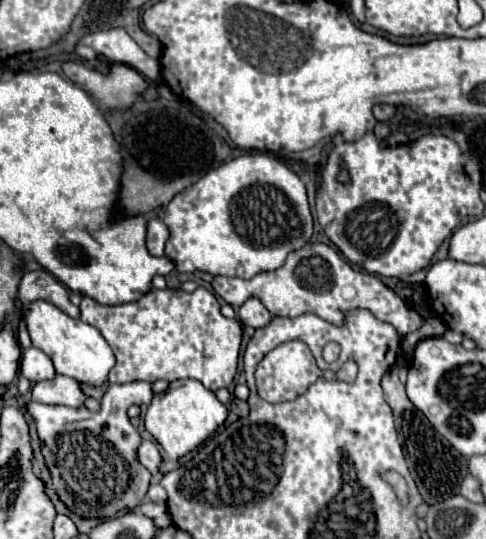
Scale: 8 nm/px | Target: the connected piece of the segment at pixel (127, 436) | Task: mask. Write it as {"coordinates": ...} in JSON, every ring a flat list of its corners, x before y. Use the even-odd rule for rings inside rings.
{"coordinates":[[128,382,128,384,108,384,108,390,102,398,100,412,90,412,86,408,66,408,66,406,46,406,38,402,26,402,24,398,18,398,20,404,24,404,30,414,36,420,38,436,42,442,42,456,46,460,46,466,50,468,54,486,60,494,60,498,66,502,66,506,78,514,78,516,90,516,90,518,112,518,122,508,132,508,140,504,146,498,148,484,150,484,150,472,138,462,136,450,142,442,138,430,132,426,128,418,128,408,132,404,148,404,152,400,150,382]]}

